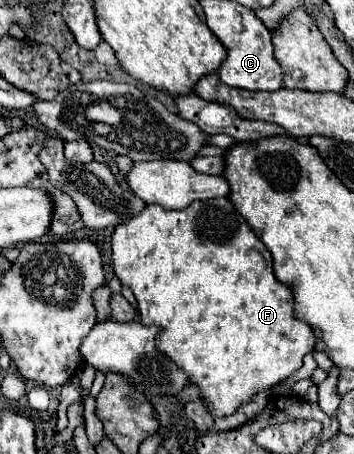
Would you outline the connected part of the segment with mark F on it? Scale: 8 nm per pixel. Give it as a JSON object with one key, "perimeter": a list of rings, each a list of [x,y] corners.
{"perimeter":[[[223,197],[223,199],[209,199],[209,201],[193,201],[189,207],[181,209],[181,211],[167,211],[157,205],[147,205],[137,217],[129,219],[127,223],[117,225],[111,239],[113,239],[113,271],[115,271],[117,279],[133,291],[137,305],[139,305],[141,323],[155,323],[161,327],[161,331],[157,335],[157,351],[161,355],[165,355],[167,359],[173,359],[173,363],[177,363],[177,367],[181,367],[185,371],[185,375],[189,377],[189,385],[199,387],[199,393],[201,393],[199,399],[205,403],[205,407],[211,415],[227,417],[227,415],[235,413],[241,405],[249,403],[257,395],[257,391],[271,389],[273,385],[291,377],[303,365],[303,355],[313,351],[313,345],[315,345],[313,329],[293,317],[291,289],[277,281],[277,277],[273,275],[273,267],[267,263],[263,253],[257,251],[257,249],[261,249],[257,235],[253,233],[253,229],[245,221],[245,217],[241,217],[241,213],[237,213],[237,209],[233,207],[233,203],[229,199]]]}

